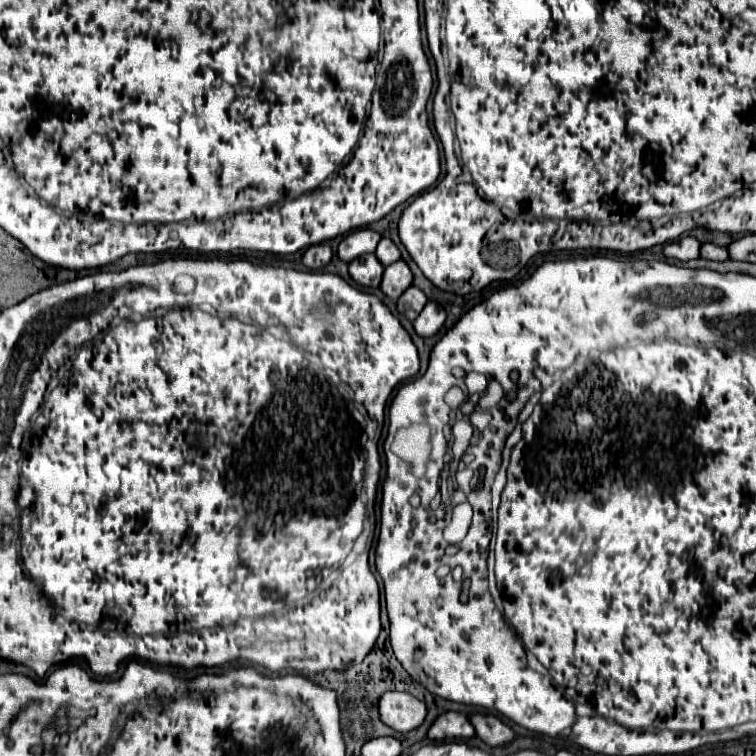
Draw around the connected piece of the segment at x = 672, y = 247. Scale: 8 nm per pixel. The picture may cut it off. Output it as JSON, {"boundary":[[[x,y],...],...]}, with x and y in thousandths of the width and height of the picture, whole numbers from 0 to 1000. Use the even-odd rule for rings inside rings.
{"boundary":[[[901,313],[896,319],[882,321],[877,329],[877,337],[893,345],[911,345],[925,340],[925,327],[927,321],[919,313]]]}

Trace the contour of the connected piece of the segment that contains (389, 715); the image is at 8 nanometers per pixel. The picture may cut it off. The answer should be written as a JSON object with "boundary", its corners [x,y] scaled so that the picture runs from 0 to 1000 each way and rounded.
{"boundary":[[[530,914],[507,917],[499,938],[501,938],[504,956],[515,959],[520,967],[528,967],[528,970],[538,970],[554,962],[565,943],[560,927]]]}

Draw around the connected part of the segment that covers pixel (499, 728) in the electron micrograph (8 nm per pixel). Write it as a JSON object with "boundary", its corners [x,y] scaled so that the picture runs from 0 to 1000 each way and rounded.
{"boundary":[[[626,943],[620,946],[623,959],[628,962],[628,972],[634,978],[639,978],[644,985],[657,988],[657,985],[668,985],[673,983],[681,970],[676,962],[671,962],[660,948],[655,946],[642,946],[642,943]]]}

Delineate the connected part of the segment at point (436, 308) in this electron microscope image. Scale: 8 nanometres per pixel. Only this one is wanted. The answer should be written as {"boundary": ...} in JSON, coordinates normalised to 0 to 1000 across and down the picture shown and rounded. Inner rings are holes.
{"boundary":[[[567,398],[562,403],[562,409],[557,411],[557,417],[549,422],[546,433],[549,433],[552,443],[557,443],[557,446],[573,446],[586,433],[589,419],[591,419],[589,409],[578,398]]]}

